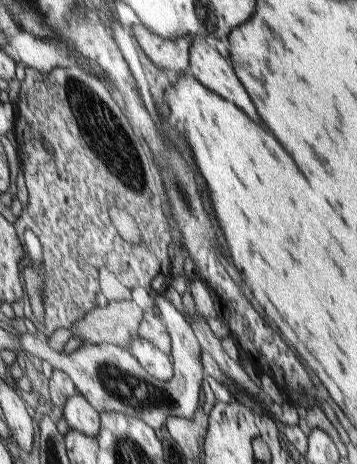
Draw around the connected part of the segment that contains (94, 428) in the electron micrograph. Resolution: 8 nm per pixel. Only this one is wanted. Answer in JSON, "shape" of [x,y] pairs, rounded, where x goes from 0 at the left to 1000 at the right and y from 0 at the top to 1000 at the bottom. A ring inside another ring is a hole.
{"shape":[[[210,849],[176,879],[179,903],[162,905],[171,931],[188,940],[199,927],[224,927],[258,942],[286,933],[286,892],[232,849]]]}

